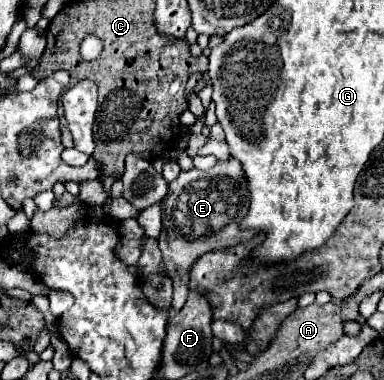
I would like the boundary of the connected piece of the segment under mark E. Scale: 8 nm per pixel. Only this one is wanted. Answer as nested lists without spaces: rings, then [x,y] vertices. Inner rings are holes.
[[[236,158],[228,162],[216,162],[210,170],[182,170],[176,180],[170,182],[170,190],[162,200],[162,236],[160,250],[164,254],[164,268],[175,284],[171,308],[180,311],[188,294],[188,272],[192,262],[200,258],[200,254],[236,246],[240,242],[248,242],[256,236],[254,230],[240,230],[242,218],[248,214],[250,198],[248,198],[248,182],[244,182],[244,170]]]

